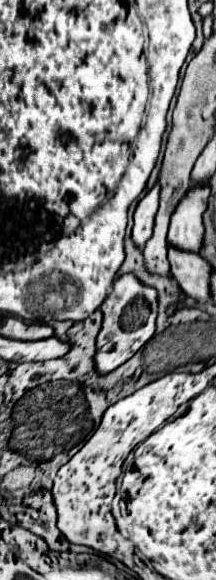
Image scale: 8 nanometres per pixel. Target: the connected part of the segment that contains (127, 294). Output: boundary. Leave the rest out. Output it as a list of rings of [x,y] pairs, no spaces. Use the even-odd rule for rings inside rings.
[[[124,274],[114,282],[112,292],[102,304],[104,312],[104,322],[102,330],[96,338],[96,354],[94,354],[94,364],[98,374],[110,374],[124,362],[128,362],[142,346],[154,336],[154,322],[156,322],[156,290],[148,288],[138,282],[136,276]]]

